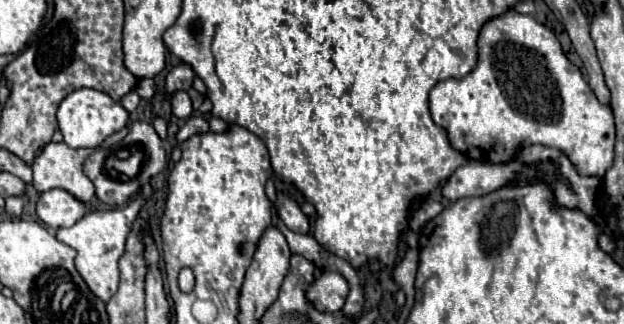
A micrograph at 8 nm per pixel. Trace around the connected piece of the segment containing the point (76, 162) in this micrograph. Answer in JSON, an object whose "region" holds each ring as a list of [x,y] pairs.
{"region":[[[49,141],[41,147],[31,163],[33,169],[33,187],[43,193],[51,187],[61,187],[81,201],[89,201],[95,195],[91,179],[83,173],[83,163],[87,155],[96,149],[71,149],[63,141]]]}

